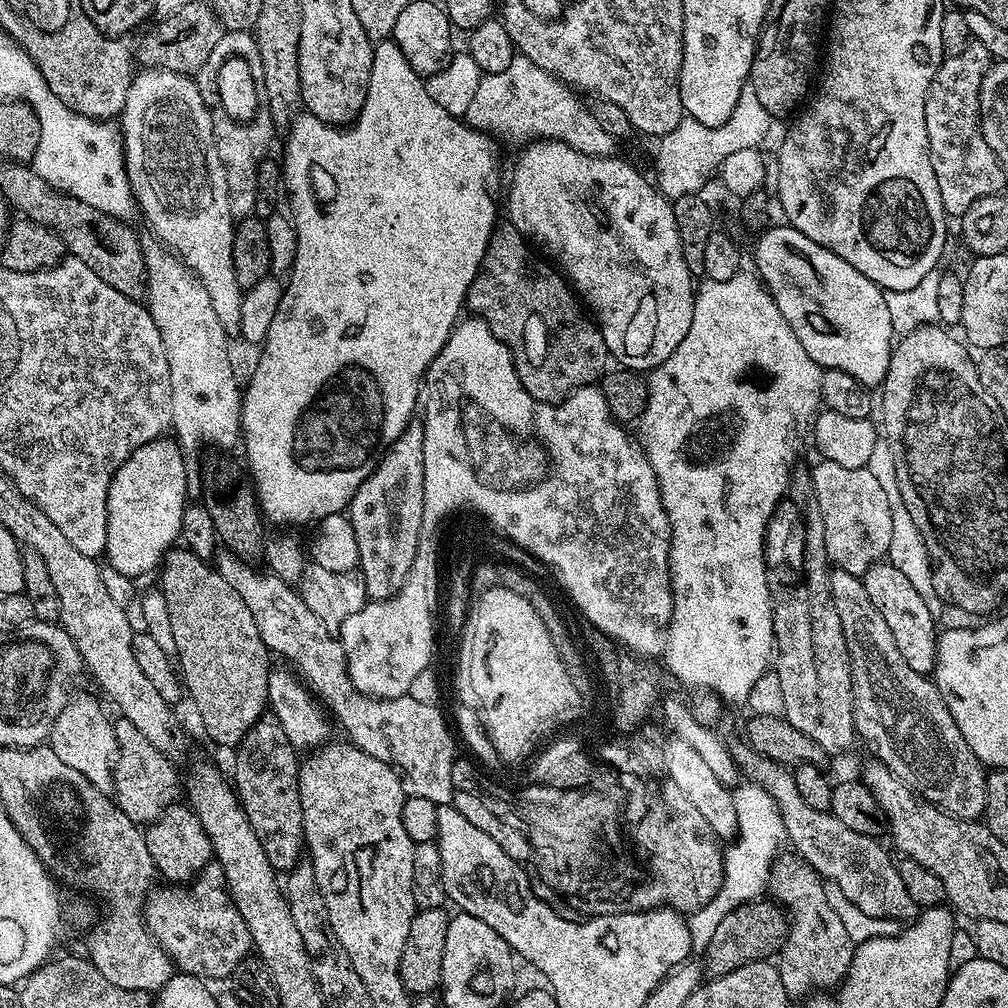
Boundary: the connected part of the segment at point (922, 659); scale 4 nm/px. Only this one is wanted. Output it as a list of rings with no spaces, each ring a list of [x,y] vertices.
[[[887,562],[870,566],[870,570],[864,573],[862,579],[866,594],[870,594],[870,602],[878,606],[878,614],[882,614],[886,626],[890,626],[890,634],[894,634],[894,646],[898,646],[898,654],[902,654],[902,659],[912,669],[918,670],[918,674],[928,676],[936,667],[938,620],[930,614],[922,594],[918,594],[912,583]]]

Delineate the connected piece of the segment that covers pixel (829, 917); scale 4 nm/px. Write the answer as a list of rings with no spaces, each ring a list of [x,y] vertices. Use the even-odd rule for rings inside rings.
[[[790,856],[785,864],[780,862],[773,867],[767,891],[771,899],[788,913],[788,941],[778,953],[778,967],[786,994],[793,1002],[800,1002],[813,990],[819,989],[816,988],[819,984],[835,985],[847,976],[856,945],[852,943],[850,934],[846,934],[842,918],[834,914],[830,898],[826,898],[824,877],[800,856]]]

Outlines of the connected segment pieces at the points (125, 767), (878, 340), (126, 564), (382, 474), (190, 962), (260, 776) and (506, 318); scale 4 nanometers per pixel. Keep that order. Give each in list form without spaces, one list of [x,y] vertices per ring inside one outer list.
[[[120,718],[115,721],[114,731],[116,734],[116,754],[112,766],[112,792],[114,793],[114,803],[117,808],[121,808],[138,826],[147,826],[162,815],[165,808],[177,799],[176,787],[181,787],[182,780],[176,777],[176,768],[168,761],[169,757],[160,752],[146,739],[145,735],[134,726],[134,722]]]
[[[790,226],[767,227],[756,244],[755,275],[782,310],[782,318],[802,342],[802,350],[821,369],[844,370],[865,386],[883,385],[894,347],[888,297],[866,274],[861,274],[830,250],[810,242]]]
[[[168,439],[151,440],[138,446],[138,450],[134,450],[134,454],[130,454],[130,458],[126,458],[126,462],[122,462],[122,466],[112,475],[106,498],[104,556],[107,567],[118,570],[118,574],[139,578],[147,572],[155,573],[161,567],[165,554],[181,539],[182,514],[189,499],[188,468],[184,465],[183,450]]]
[[[412,422],[397,440],[383,449],[372,472],[362,486],[356,488],[352,503],[346,509],[360,551],[358,572],[364,581],[365,593],[372,600],[388,600],[402,586],[410,562],[414,562],[422,530],[423,505],[424,429]]]
[[[210,862],[191,881],[186,895],[172,886],[155,887],[142,909],[144,923],[156,944],[182,972],[204,980],[231,977],[237,966],[251,955],[252,938],[241,912],[233,904],[220,866]]]
[[[271,714],[260,717],[258,722],[239,742],[236,756],[236,780],[234,791],[240,802],[258,842],[264,844],[266,858],[277,873],[291,872],[295,864],[300,863],[306,852],[304,842],[304,815],[302,802],[298,794],[298,750],[286,738],[282,722]]]
[[[515,226],[507,227],[497,227],[488,245],[488,253],[480,263],[478,274],[468,291],[466,308],[472,311],[469,313],[473,317],[484,320],[486,326],[490,326],[494,338],[501,340],[512,351],[512,361],[525,390],[535,400],[555,404],[579,388],[595,385],[609,371],[608,347],[600,333],[599,324],[586,311],[567,279],[547,259],[539,260],[532,253],[533,245],[526,239],[525,233]]]

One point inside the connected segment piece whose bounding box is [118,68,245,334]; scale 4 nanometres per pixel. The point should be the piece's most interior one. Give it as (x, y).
(178, 184)

